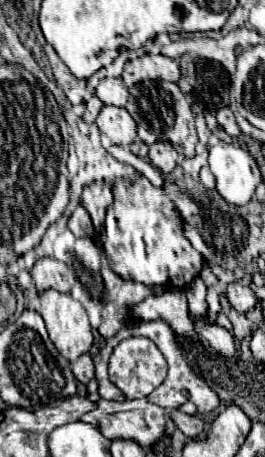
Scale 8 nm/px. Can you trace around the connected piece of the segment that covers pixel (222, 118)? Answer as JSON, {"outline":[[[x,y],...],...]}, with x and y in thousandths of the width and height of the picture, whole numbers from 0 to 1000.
{"outline":[[[842,234],[842,239],[819,243],[819,265],[826,265],[826,274],[834,274],[872,300],[902,300],[902,295],[909,295],[909,282],[902,282],[894,269],[887,269],[887,252],[879,252],[879,243],[872,243],[864,234]]]}

